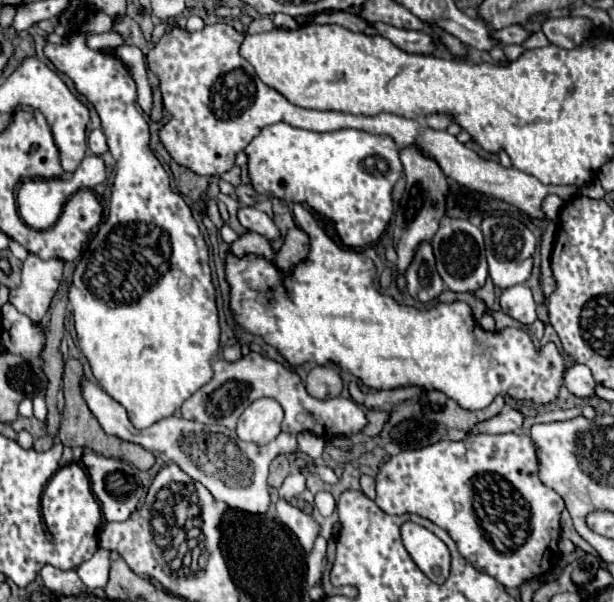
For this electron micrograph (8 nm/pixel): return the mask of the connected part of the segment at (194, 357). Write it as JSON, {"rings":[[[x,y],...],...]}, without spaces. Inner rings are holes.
{"rings":[[[74,33],[68,45],[46,45],[44,47],[44,55],[54,63],[54,67],[60,73],[66,73],[76,91],[86,95],[86,99],[94,105],[94,109],[98,111],[100,119],[102,119],[102,131],[108,139],[108,147],[110,153],[116,159],[116,177],[112,183],[112,197],[108,203],[108,215],[106,219],[100,223],[96,235],[90,239],[88,247],[84,249],[76,269],[74,269],[74,279],[72,279],[72,287],[70,287],[70,305],[72,305],[72,315],[74,315],[74,327],[76,327],[76,337],[78,337],[78,347],[80,351],[86,355],[92,373],[98,381],[98,385],[112,397],[116,399],[120,405],[124,405],[124,409],[128,411],[128,417],[132,421],[132,425],[136,425],[138,429],[144,429],[152,423],[156,423],[162,417],[174,415],[174,411],[202,385],[206,385],[212,379],[212,367],[210,367],[210,359],[218,353],[218,345],[220,345],[220,325],[218,325],[218,309],[216,309],[216,289],[212,283],[212,271],[208,265],[208,245],[198,229],[196,219],[192,217],[190,207],[186,205],[184,197],[176,191],[170,189],[170,175],[164,171],[164,167],[160,165],[160,161],[154,157],[152,149],[150,149],[150,131],[148,131],[148,123],[142,117],[142,113],[136,109],[136,85],[132,81],[132,77],[128,75],[126,67],[122,65],[120,59],[116,59],[114,55],[102,53],[102,51],[92,51],[86,47],[84,43],[86,35],[78,35]]]}

